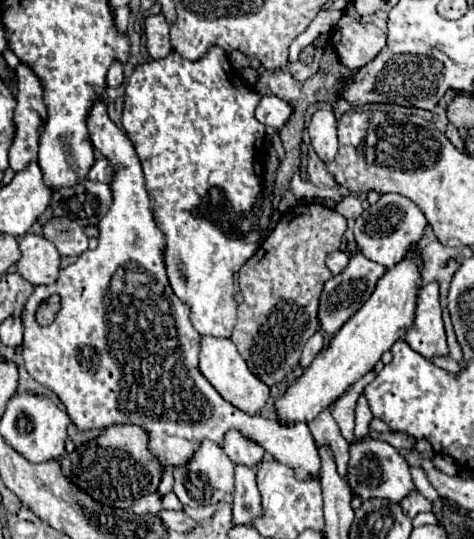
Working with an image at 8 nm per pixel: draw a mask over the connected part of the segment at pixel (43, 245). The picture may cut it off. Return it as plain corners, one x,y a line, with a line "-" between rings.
27,234
19,240
21,260
17,262
17,272
31,284
53,284
59,274
59,252
43,236

